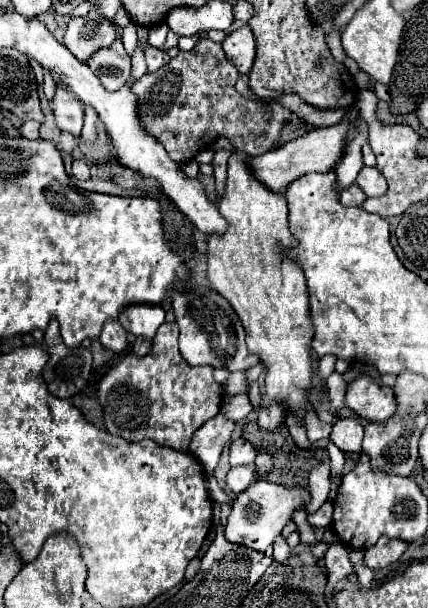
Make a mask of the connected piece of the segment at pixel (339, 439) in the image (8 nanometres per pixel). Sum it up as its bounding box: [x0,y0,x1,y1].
[331,417,363,453]

